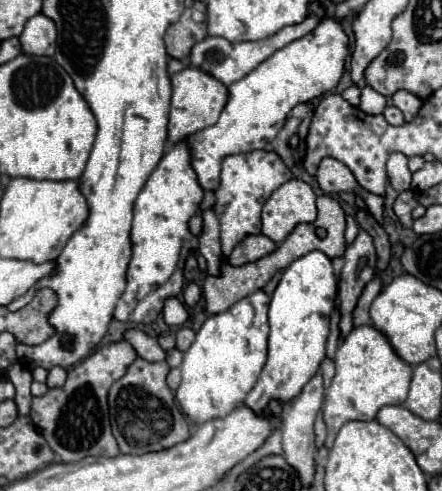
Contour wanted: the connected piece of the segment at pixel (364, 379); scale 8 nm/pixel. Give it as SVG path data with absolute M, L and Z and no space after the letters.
M374 326L354 328L340 344L336 358L336 376L324 398L324 422L328 426L326 448L334 444L338 430L350 420L372 420L386 404L404 404L410 388L412 366L406 364L390 346L388 338Z

